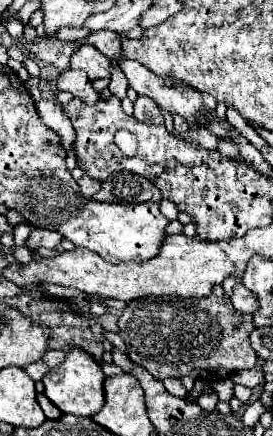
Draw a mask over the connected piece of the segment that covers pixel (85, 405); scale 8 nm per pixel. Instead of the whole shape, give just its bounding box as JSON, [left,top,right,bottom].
[42,348,104,416]

